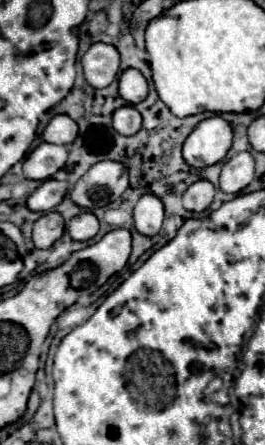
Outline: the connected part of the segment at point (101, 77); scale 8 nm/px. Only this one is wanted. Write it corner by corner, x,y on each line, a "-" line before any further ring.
93,43
83,55
81,65
87,83
95,89
103,89
113,83
119,73
119,53
113,45

